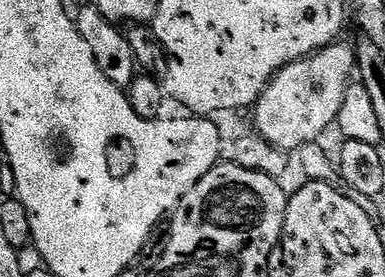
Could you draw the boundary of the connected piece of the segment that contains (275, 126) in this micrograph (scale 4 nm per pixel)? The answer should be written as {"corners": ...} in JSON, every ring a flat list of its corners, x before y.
{"corners":[[342,41,328,44,304,59,288,63,271,79,254,104,258,136,278,150,298,150,304,141,307,141,305,125,309,125,309,119,327,119,329,124,336,122,349,86,347,74,350,71,352,74,354,67,354,48,350,44,343,44]]}

